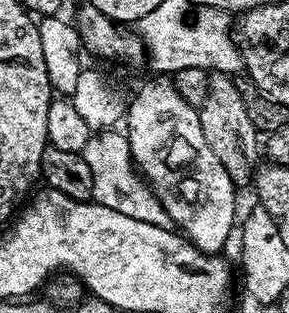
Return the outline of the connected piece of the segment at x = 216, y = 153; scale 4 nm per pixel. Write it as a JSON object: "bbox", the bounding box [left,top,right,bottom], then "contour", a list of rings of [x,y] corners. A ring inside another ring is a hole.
{"bbox":[197,71,261,189],"contour":[[[211,71],[209,94],[205,97],[205,105],[201,105],[197,110],[201,121],[201,133],[205,133],[209,149],[213,149],[213,157],[217,157],[221,165],[225,165],[225,173],[229,173],[236,188],[243,189],[246,183],[248,186],[254,180],[257,164],[260,162],[259,155],[261,159],[261,139],[253,121],[249,121],[249,109],[245,109],[238,82],[228,72]]]}

